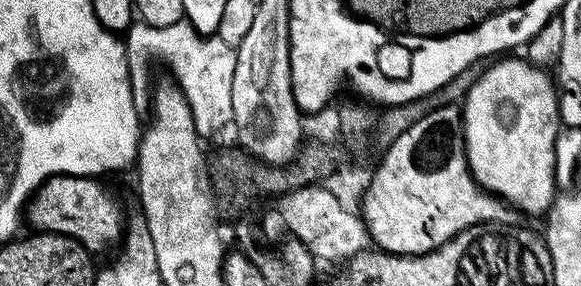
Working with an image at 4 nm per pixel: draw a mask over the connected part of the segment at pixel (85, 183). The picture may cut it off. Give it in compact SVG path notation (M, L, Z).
M58 174L48 178L36 189L27 207L26 218L41 222L53 234L79 238L89 252L104 250L108 242L121 237L126 226L126 214L120 211L120 202L100 183L96 176L80 178L77 174Z

